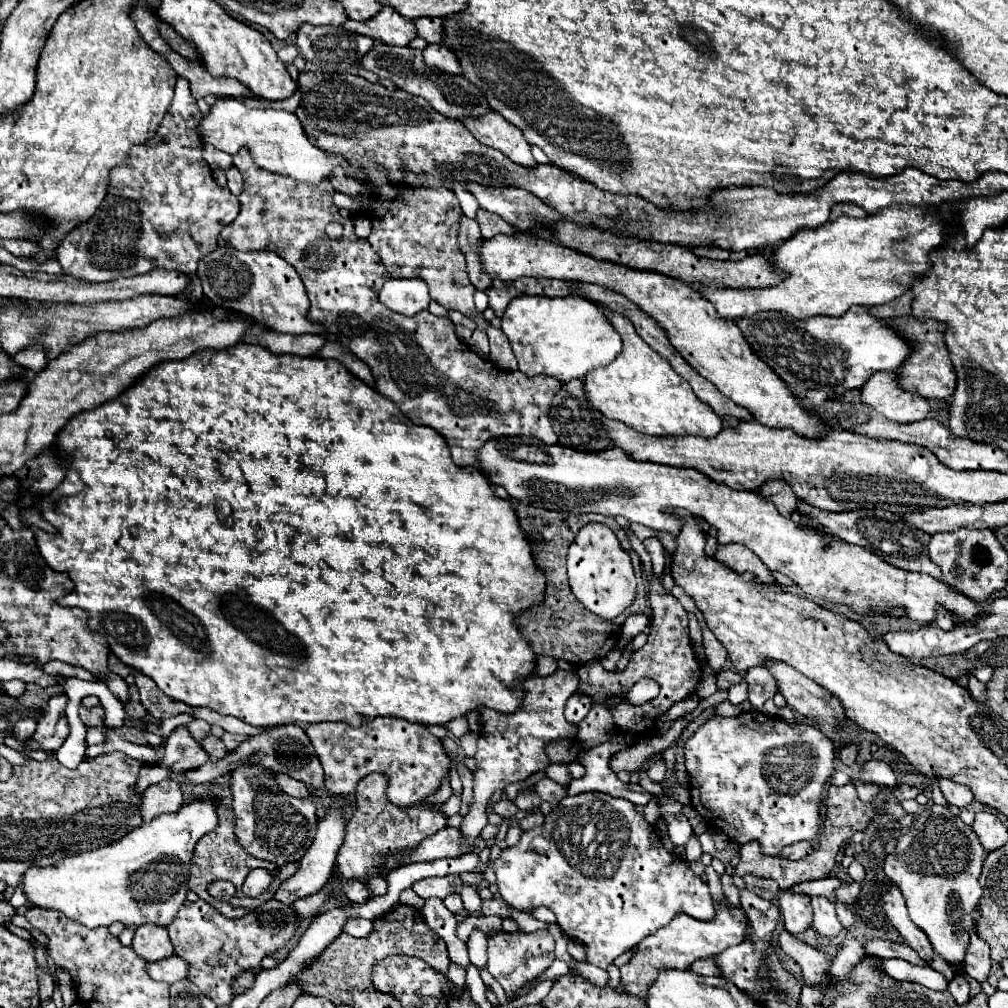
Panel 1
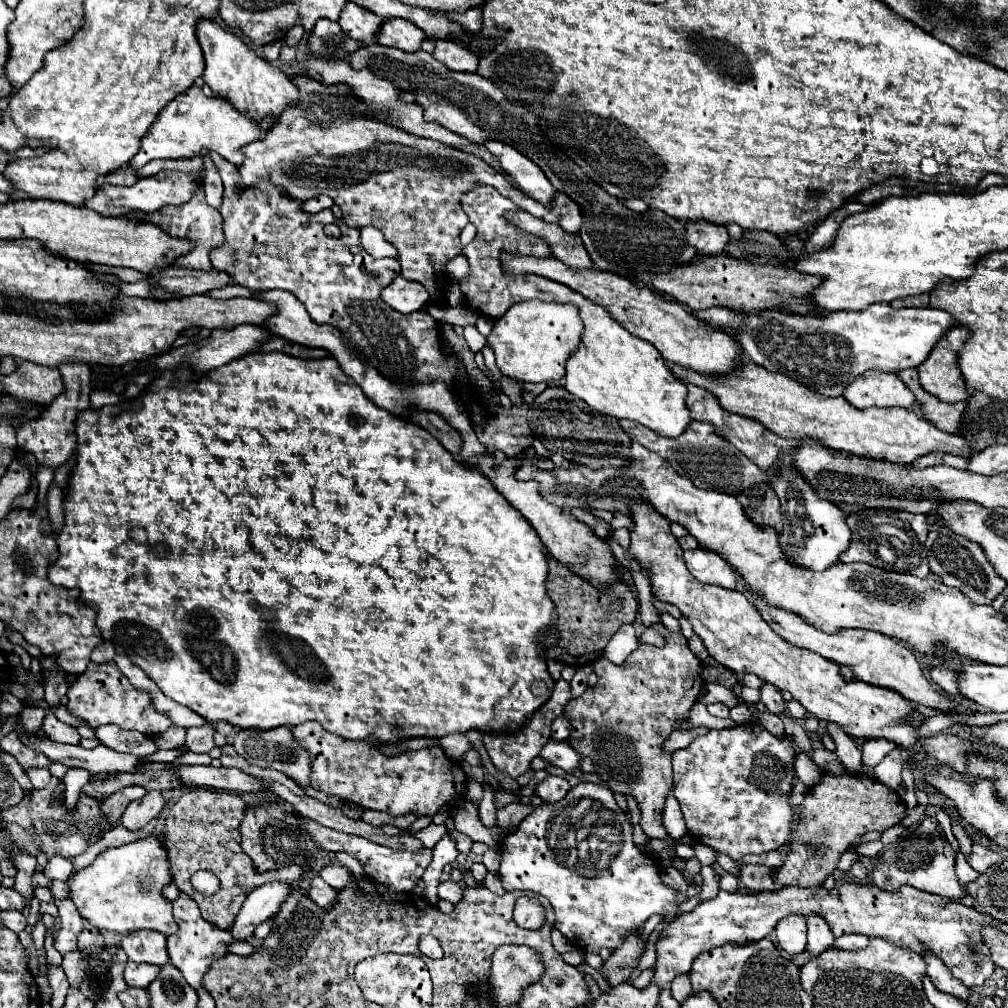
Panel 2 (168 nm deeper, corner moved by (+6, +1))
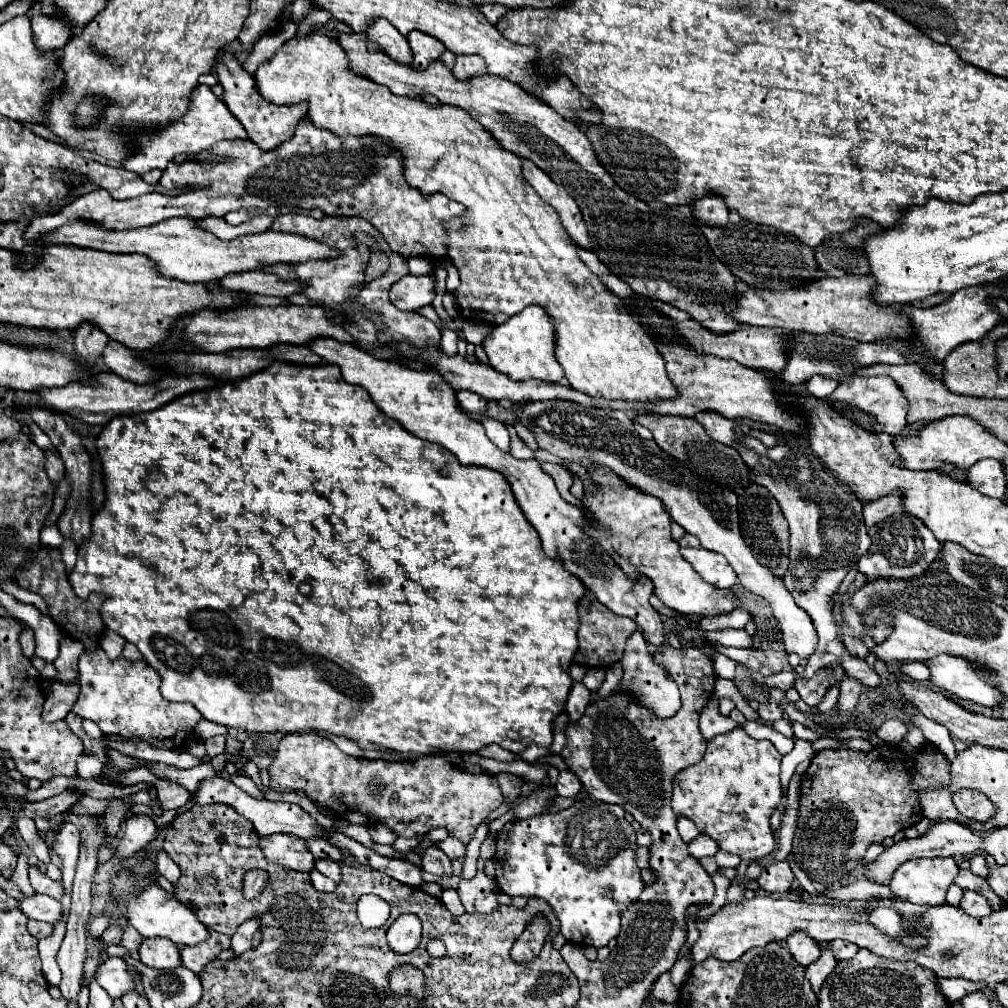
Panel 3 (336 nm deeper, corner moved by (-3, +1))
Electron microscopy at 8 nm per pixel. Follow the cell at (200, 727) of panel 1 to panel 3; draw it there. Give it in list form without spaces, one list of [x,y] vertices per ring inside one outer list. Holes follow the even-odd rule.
[[[216,735],[216,737],[210,737],[210,739],[206,739],[206,741],[204,741],[206,753],[208,753],[210,757],[224,753],[224,743],[226,743],[226,737],[224,737],[224,735]]]

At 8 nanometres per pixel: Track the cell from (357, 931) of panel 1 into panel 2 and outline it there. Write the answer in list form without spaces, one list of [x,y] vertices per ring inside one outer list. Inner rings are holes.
[[[315,875],[311,879],[311,885],[309,885],[309,897],[323,909],[329,909],[335,901],[337,901],[337,891],[327,885],[319,875]]]

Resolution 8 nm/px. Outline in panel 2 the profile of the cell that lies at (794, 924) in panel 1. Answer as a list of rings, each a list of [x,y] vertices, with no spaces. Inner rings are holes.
[[[787,915],[783,921],[777,923],[775,935],[777,935],[779,947],[783,951],[787,951],[789,955],[803,953],[805,945],[807,945],[805,917],[801,917],[801,915]]]

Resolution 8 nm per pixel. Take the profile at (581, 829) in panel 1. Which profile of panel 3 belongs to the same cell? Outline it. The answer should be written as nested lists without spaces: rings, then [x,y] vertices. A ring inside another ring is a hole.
[[[584,793],[584,799],[576,807],[568,807],[556,815],[540,815],[524,821],[510,821],[496,837],[496,883],[500,891],[508,895],[536,895],[546,899],[560,919],[560,933],[566,941],[596,949],[606,947],[608,941],[620,933],[620,915],[638,901],[644,891],[640,867],[636,863],[636,851],[632,845],[636,831],[624,817],[622,805],[602,803]]]

